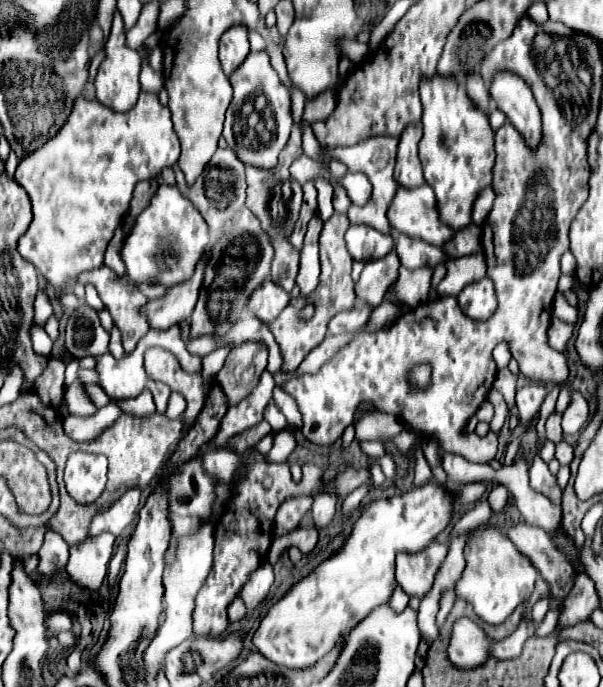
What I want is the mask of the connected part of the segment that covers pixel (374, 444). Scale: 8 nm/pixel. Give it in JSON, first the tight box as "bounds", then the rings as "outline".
{"bounds":[361,441,385,457],"outline":[[[361,441],[361,451],[367,455],[367,457],[381,457],[385,455],[383,447],[381,447],[381,441]]]}

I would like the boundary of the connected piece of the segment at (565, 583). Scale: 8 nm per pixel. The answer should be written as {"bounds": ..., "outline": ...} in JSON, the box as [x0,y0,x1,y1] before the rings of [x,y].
{"bounds":[507,521,575,599],"outline":[[[519,521],[507,529],[507,537],[511,537],[511,543],[539,569],[541,577],[551,585],[553,597],[561,599],[571,589],[575,571],[567,557],[555,549],[547,531]]]}

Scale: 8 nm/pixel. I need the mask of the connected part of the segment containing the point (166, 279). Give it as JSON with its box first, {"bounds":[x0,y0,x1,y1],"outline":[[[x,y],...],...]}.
{"bounds":[121,183,207,287],"outline":[[[161,183],[149,207],[139,215],[133,231],[123,241],[121,255],[131,281],[145,281],[171,287],[191,277],[207,241],[207,223],[195,209],[195,205],[189,199],[185,199],[175,185],[171,187]]]}

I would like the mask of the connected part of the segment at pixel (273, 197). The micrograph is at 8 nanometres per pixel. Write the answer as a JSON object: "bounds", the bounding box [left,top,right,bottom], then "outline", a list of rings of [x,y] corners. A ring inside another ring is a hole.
{"bounds":[245,125,303,239],"outline":[[[293,125],[293,133],[291,133],[283,153],[279,155],[279,163],[275,169],[265,171],[265,169],[247,167],[247,203],[245,205],[259,217],[263,229],[269,233],[271,239],[287,237],[299,217],[303,191],[301,191],[301,185],[291,181],[291,177],[289,177],[289,165],[299,155],[301,155],[301,129],[299,129],[299,125]]]}

